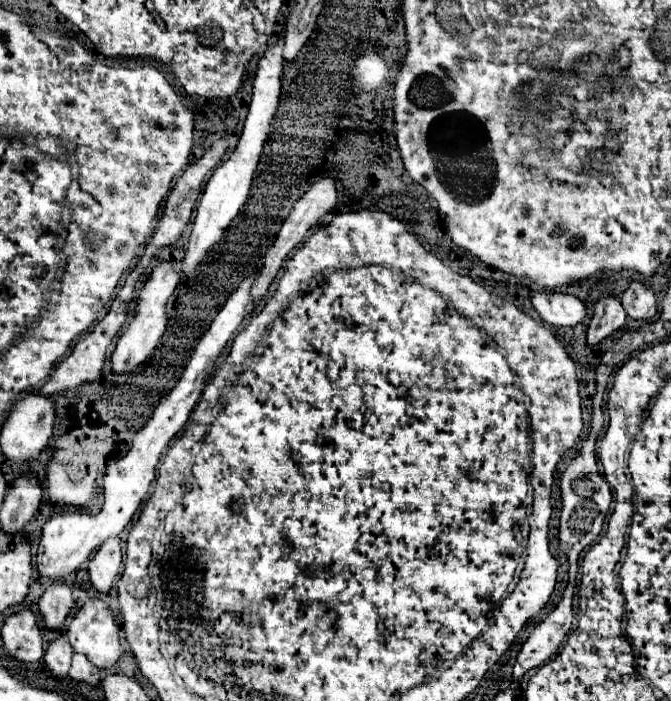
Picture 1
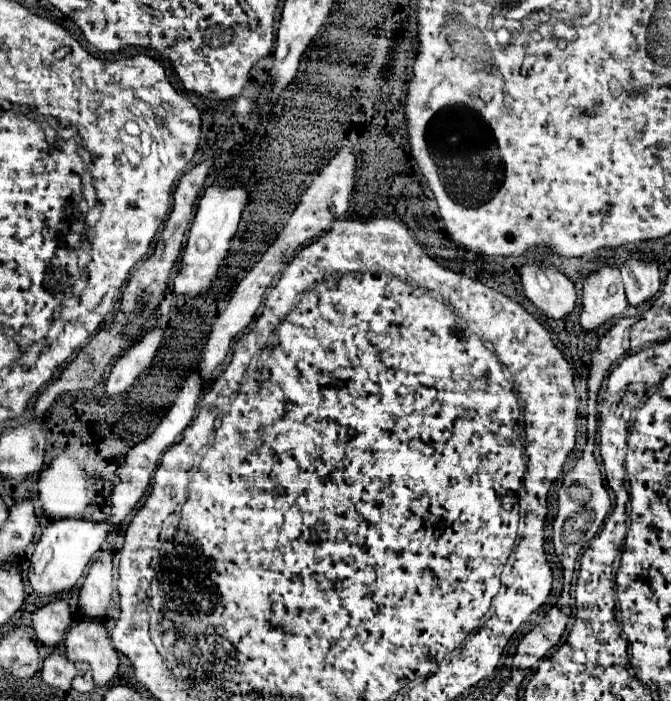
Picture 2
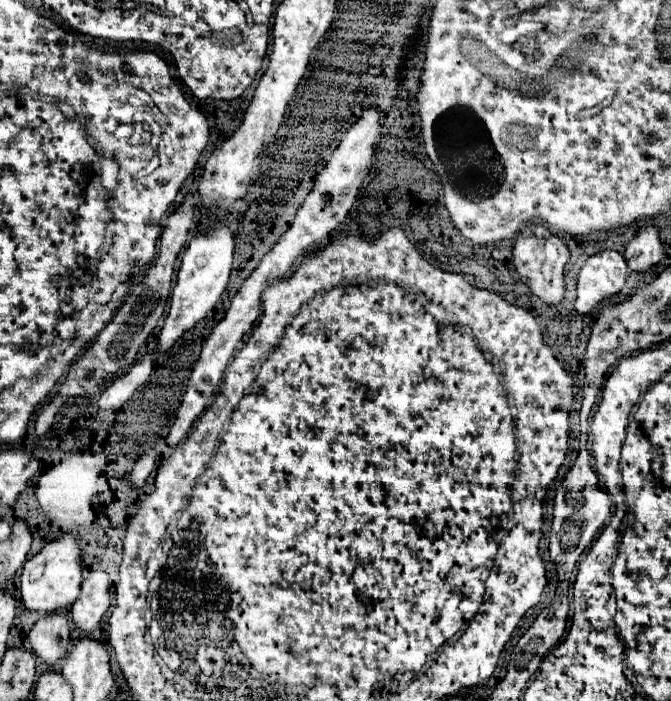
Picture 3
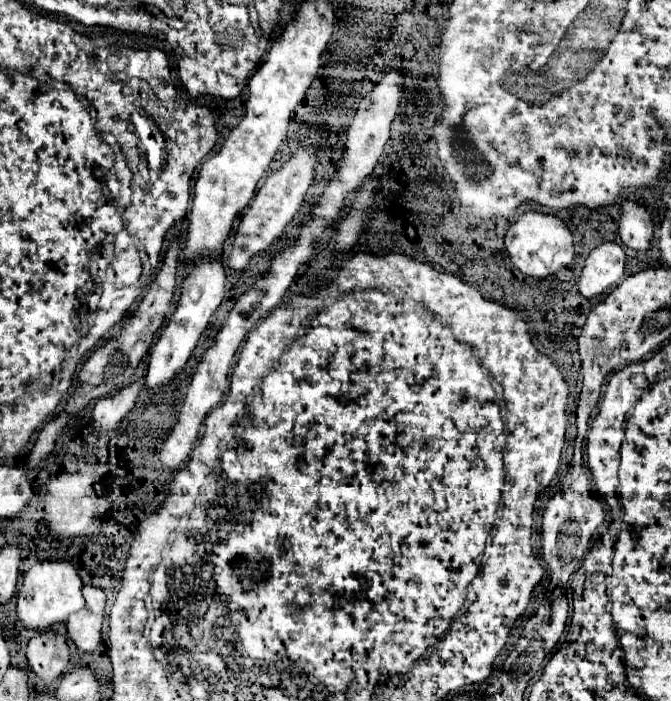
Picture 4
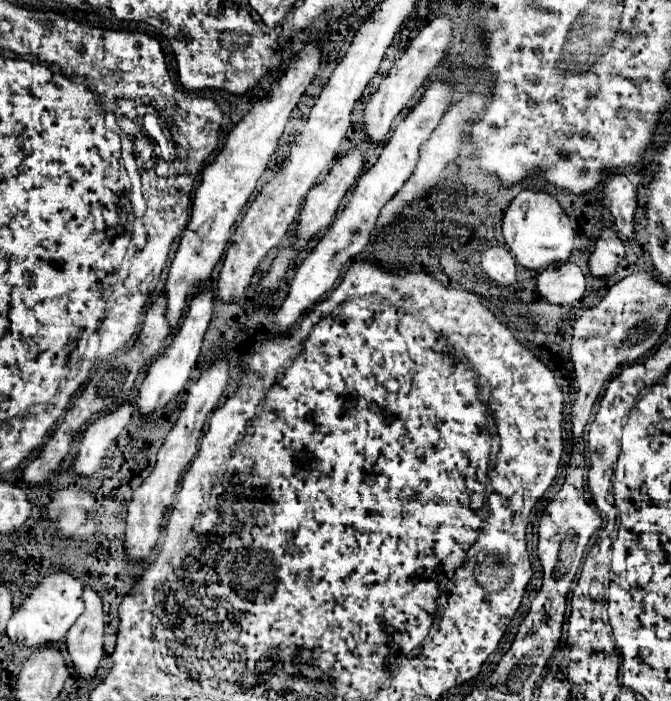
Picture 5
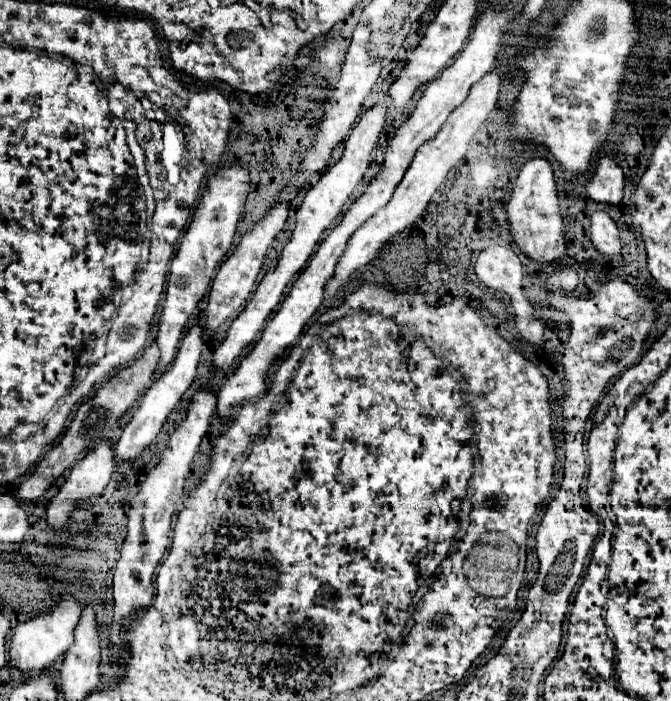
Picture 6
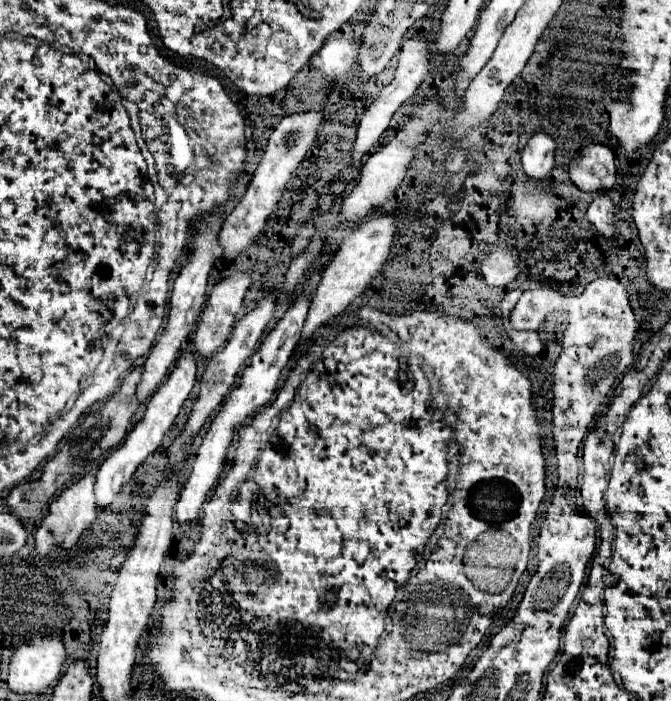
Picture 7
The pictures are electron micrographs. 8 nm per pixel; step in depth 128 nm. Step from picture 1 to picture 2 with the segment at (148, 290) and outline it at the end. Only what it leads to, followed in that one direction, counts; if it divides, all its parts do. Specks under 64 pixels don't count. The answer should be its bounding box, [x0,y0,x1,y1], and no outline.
[106,328,162,396]

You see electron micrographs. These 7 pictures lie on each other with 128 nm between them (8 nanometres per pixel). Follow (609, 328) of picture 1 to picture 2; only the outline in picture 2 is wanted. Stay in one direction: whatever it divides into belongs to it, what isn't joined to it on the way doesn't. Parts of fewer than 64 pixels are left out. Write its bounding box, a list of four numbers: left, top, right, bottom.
[580,264,626,330]

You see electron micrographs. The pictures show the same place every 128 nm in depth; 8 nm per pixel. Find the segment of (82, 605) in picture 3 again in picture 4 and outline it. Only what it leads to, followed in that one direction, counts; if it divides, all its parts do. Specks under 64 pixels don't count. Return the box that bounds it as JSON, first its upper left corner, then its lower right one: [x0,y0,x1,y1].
[66,586,106,652]

